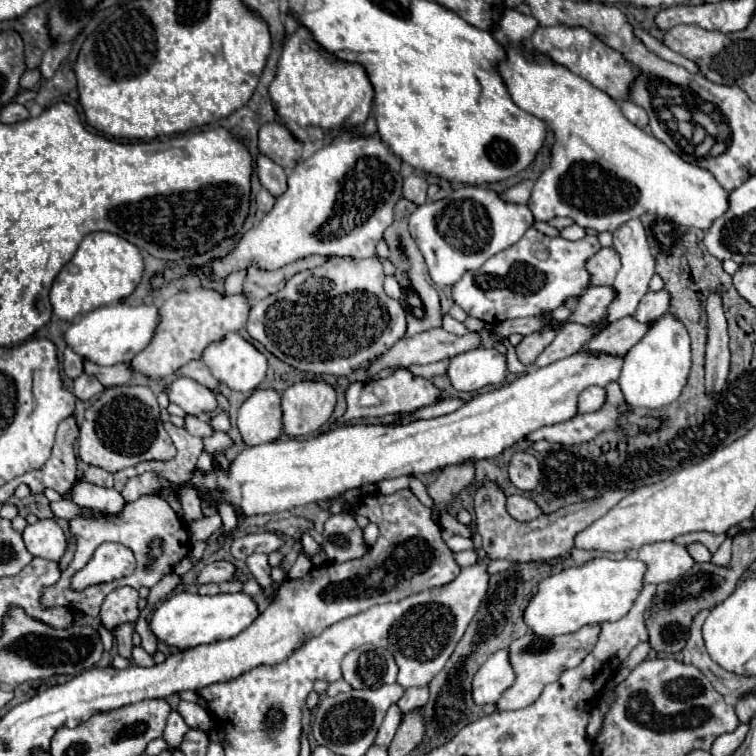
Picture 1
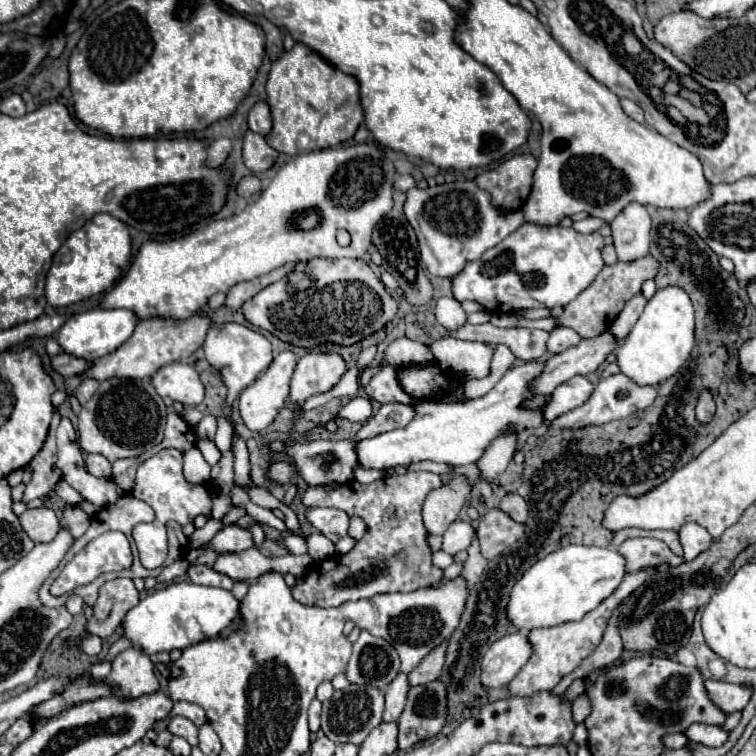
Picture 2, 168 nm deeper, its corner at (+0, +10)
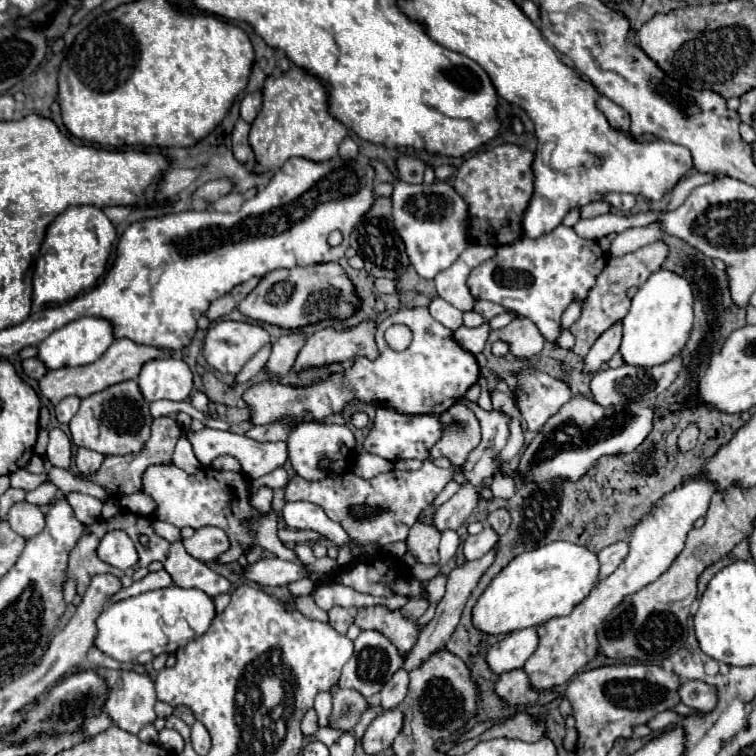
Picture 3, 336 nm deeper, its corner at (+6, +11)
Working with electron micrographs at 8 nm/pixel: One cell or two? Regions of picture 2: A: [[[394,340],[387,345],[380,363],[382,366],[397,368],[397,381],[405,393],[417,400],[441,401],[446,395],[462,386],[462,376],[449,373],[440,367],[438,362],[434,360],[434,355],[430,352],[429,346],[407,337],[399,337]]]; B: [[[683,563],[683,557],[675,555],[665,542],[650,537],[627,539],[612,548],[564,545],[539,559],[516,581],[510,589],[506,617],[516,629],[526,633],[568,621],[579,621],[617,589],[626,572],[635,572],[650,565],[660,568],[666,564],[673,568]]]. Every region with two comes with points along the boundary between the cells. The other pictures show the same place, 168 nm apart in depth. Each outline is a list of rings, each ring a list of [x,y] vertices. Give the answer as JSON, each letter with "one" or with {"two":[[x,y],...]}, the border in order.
{"A":{"two":[[434,361],[422,364],[414,362],[397,368]]},"B":{"two":[[615,547],[624,558],[624,568],[626,571]]}}

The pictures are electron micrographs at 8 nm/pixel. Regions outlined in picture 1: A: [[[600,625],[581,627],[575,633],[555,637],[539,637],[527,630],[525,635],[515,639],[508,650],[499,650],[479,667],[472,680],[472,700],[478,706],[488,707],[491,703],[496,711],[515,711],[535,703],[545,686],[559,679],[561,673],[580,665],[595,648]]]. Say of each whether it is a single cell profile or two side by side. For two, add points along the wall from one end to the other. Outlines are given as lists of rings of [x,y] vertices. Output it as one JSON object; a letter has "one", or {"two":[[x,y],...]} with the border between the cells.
{"A":{"two":[[508,650],[507,657],[514,674],[514,680],[495,701],[494,706]]}}

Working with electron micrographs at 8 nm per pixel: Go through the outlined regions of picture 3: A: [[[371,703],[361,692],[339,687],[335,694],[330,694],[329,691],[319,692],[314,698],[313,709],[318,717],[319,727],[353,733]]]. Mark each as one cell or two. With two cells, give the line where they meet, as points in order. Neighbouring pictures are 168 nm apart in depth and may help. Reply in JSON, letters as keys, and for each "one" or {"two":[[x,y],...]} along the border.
{"A":{"two":[[332,694],[331,709],[327,719],[328,726]]}}

